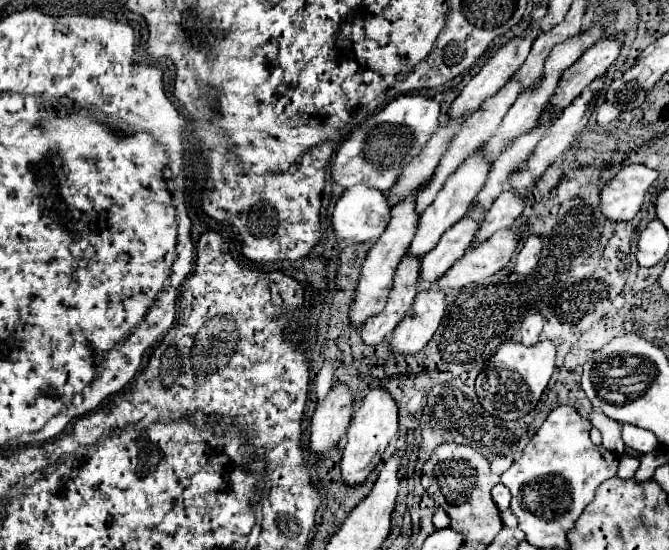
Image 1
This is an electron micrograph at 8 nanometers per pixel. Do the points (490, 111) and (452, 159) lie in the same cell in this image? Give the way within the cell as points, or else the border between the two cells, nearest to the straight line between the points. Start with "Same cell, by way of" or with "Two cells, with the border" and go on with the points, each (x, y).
Same cell, by way of (474, 137)

